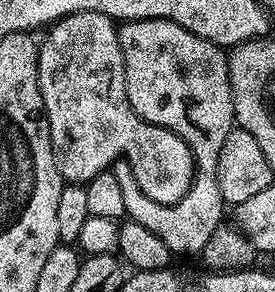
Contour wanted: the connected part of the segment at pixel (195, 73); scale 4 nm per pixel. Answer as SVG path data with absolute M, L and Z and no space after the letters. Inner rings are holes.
M133 19L125 22L119 32L124 54L124 84L133 109L145 123L165 127L182 136L192 148L192 158L196 161L192 187L177 203L154 201L138 185L128 162L113 163L110 170L116 176L127 218L146 225L150 233L158 233L173 253L203 252L222 223L216 166L222 141L234 130L227 54L209 39L198 37L169 19Z

